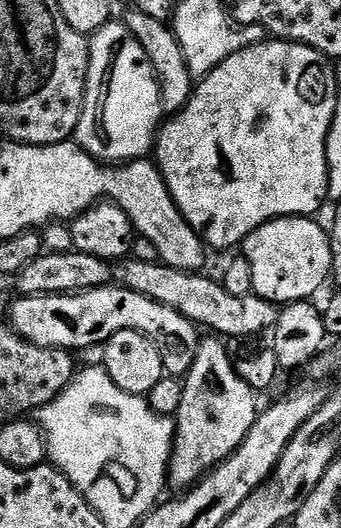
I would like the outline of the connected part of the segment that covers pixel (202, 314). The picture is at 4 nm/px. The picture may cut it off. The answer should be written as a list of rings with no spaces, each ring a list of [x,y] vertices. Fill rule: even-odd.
[[[133,256],[123,259],[114,270],[114,278],[119,285],[134,292],[142,292],[142,296],[150,296],[150,300],[158,300],[158,304],[174,308],[174,312],[182,312],[186,320],[196,323],[197,327],[213,335],[223,336],[228,340],[248,338],[251,334],[260,334],[263,330],[271,331],[275,327],[278,310],[273,303],[262,300],[253,293],[246,296],[230,296],[224,285],[217,279],[215,282],[214,279],[207,278],[206,275],[204,272],[165,266],[161,261],[147,263]]]

